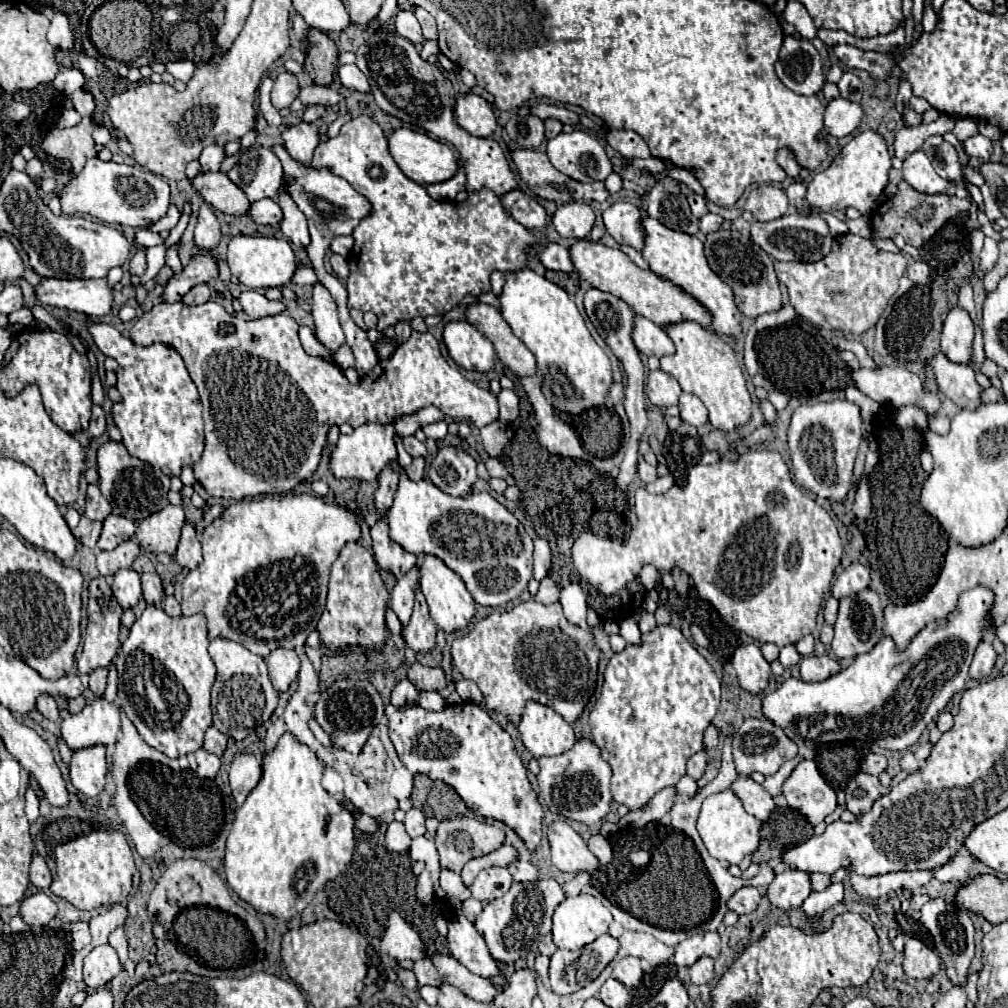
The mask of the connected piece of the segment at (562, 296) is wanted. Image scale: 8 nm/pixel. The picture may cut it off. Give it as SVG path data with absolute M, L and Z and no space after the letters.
M521 269L505 275L499 301L503 319L537 357L537 377L541 379L547 401L571 415L579 415L591 407L603 407L605 395L613 385L609 357L591 337L585 319L569 295L535 271Z

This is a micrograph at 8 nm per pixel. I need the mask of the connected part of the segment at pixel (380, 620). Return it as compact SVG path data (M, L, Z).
M347 543L331 569L327 605L317 625L321 643L329 649L339 649L347 645L363 645L363 647L385 645L387 641L385 607L389 603L391 595L385 583L381 581L373 555L359 543Z

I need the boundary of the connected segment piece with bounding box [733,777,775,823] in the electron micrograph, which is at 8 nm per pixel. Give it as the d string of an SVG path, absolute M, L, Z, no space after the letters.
M745 777L745 779L737 779L733 783L733 789L737 797L743 801L743 807L749 815L753 815L761 823L769 819L769 815L775 809L775 803L773 797L759 783L755 783L751 777Z

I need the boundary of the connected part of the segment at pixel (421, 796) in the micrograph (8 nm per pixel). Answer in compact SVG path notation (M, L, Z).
M415 775L411 801L413 807L427 811L427 815L439 821L455 819L467 813L467 805L449 785L445 785L443 781L431 781L423 775Z

